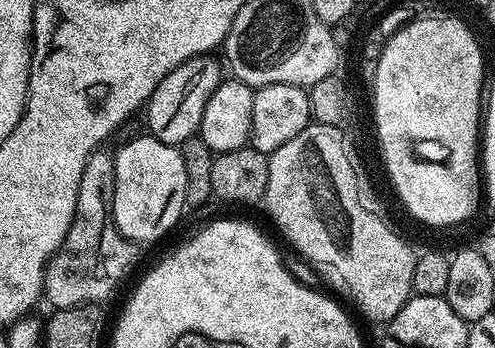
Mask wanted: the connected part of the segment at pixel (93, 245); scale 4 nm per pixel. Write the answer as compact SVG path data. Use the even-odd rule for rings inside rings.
M98 149L93 152L85 166L85 172L79 185L79 197L77 198L77 217L73 220L71 229L63 241L63 245L54 253L45 270L44 302L50 303L50 308L84 307L86 305L100 304L100 299L105 299L121 283L121 278L133 267L137 259L138 244L124 239L113 224L111 212L113 210L113 190L115 189L115 165L114 156Z

